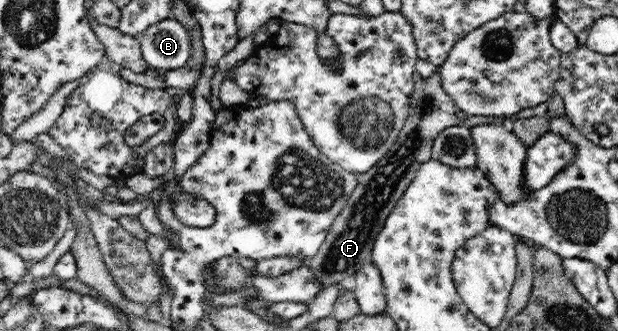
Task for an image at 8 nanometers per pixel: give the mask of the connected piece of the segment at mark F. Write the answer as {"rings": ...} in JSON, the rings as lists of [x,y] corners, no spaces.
{"rings":[[[438,69],[434,75],[415,83],[408,108],[409,113],[406,123],[400,129],[391,150],[368,171],[357,174],[358,185],[356,189],[348,198],[344,209],[334,219],[327,231],[322,247],[318,249],[318,253],[314,257],[310,257],[306,263],[310,270],[314,272],[314,276],[318,278],[322,288],[338,284],[342,279],[355,275],[366,262],[371,261],[371,249],[374,247],[374,241],[382,231],[388,215],[392,213],[392,209],[402,197],[404,190],[415,179],[419,167],[432,160],[431,151],[435,137],[441,131],[444,131],[444,128],[465,126],[469,129],[480,124],[502,124],[505,119],[515,122],[519,119],[546,116],[547,114],[547,105],[544,102],[536,105],[536,107],[522,109],[522,111],[510,117],[473,115],[466,120],[460,120],[456,116],[457,109],[454,106],[454,100],[442,88],[442,76],[440,76],[440,70]]]}

